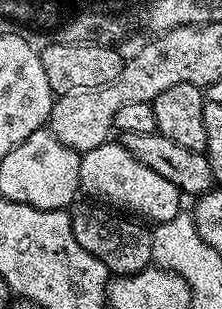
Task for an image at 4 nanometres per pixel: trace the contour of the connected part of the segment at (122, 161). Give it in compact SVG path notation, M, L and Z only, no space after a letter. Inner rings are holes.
M117 141L105 142L81 155L79 181L81 191L89 194L86 196L90 200L153 225L171 221L171 217L182 214L183 211L181 188L171 185L171 181L165 180L164 177L159 177L159 173L147 169L143 161L131 157L129 150Z

